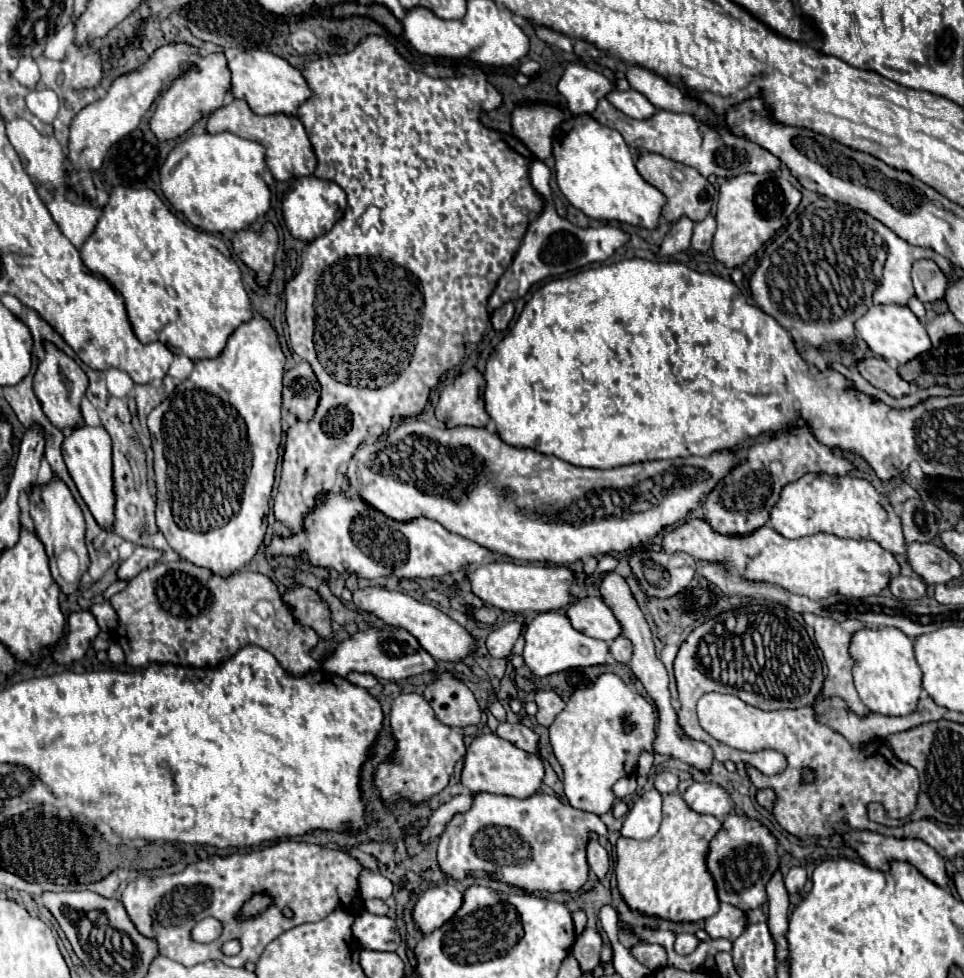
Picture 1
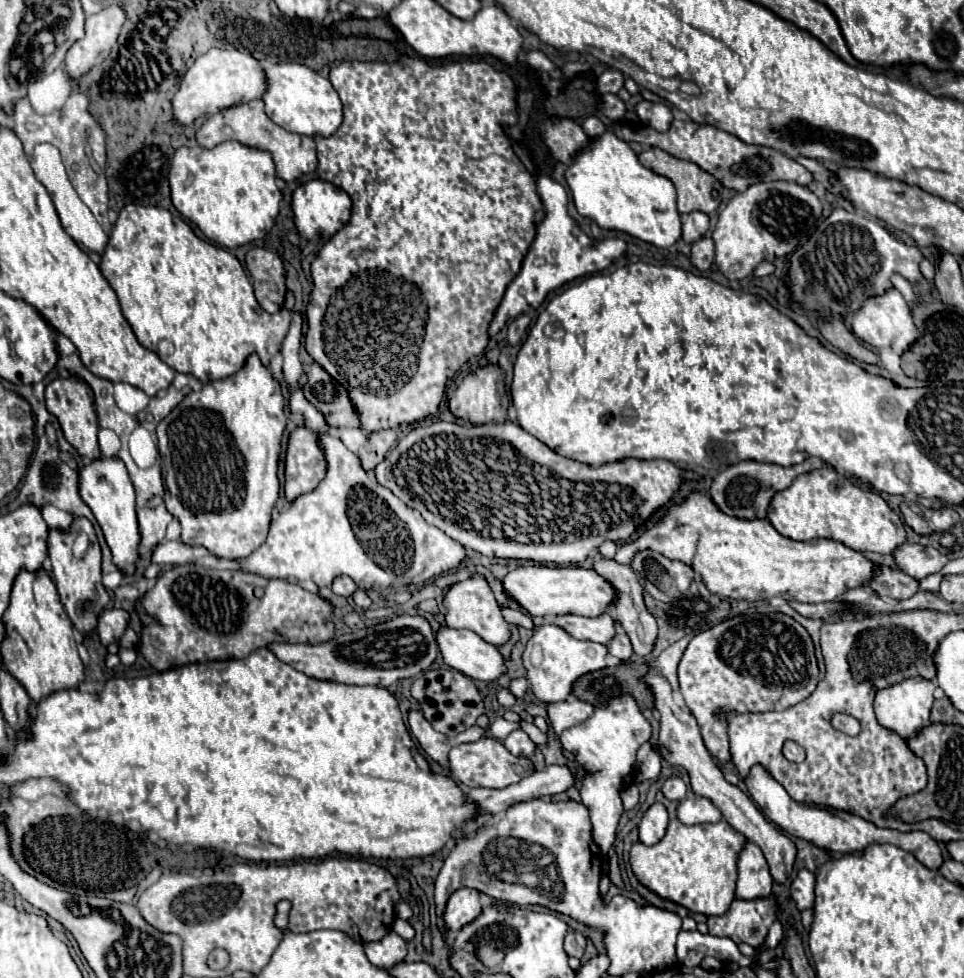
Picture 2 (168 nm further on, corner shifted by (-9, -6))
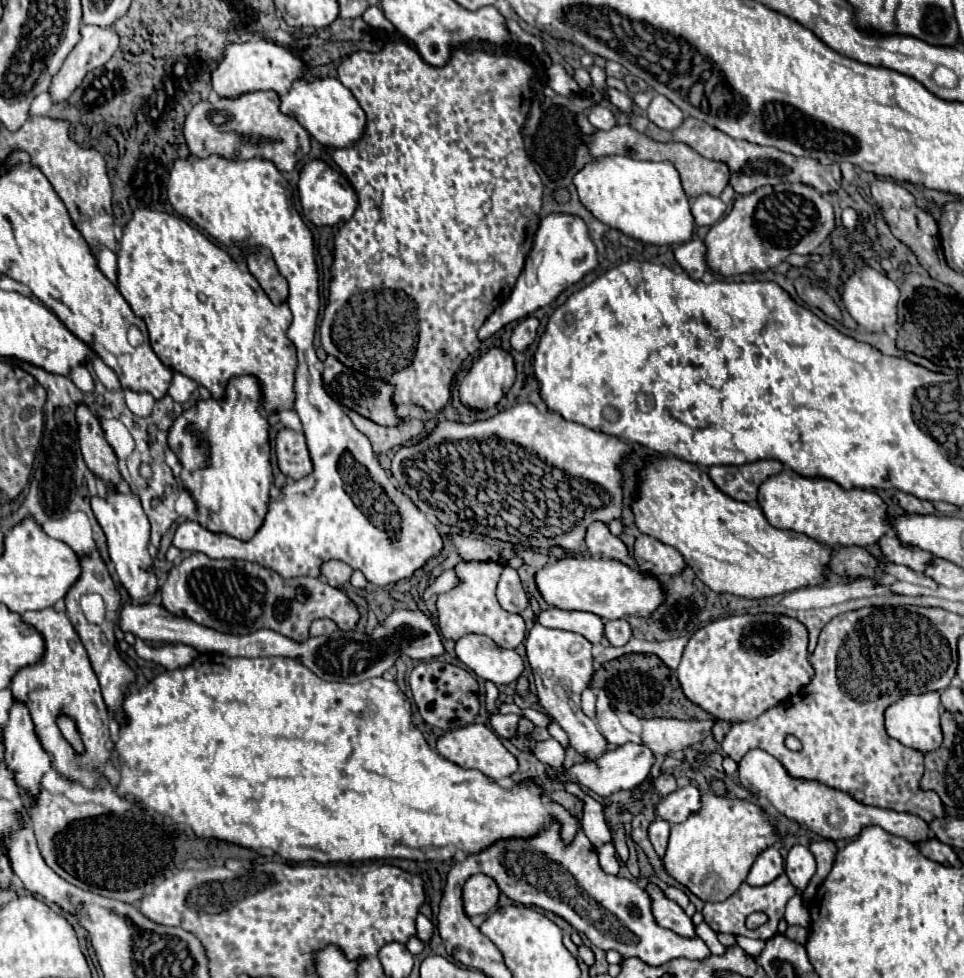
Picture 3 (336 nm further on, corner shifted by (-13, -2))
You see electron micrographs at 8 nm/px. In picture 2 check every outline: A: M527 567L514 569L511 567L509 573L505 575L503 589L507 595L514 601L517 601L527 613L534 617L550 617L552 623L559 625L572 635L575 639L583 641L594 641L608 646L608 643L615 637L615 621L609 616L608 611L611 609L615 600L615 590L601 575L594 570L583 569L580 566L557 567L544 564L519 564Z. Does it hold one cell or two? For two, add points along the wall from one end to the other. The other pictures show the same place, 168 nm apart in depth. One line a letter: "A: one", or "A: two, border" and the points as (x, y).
A: two, border (607, 612), (601, 612), (595, 616), (565, 613), (553, 617)

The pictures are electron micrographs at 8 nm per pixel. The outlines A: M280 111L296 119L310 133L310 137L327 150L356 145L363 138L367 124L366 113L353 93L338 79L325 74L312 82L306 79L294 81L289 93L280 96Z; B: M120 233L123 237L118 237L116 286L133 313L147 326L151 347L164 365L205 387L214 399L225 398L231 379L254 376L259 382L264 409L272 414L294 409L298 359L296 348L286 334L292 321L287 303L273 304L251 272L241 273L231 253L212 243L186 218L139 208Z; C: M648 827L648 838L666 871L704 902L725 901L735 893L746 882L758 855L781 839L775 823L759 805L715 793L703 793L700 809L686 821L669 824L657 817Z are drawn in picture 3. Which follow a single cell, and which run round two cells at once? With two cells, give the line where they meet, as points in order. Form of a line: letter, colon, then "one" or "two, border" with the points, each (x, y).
A: one
B: one
C: two, border (670, 824), (668, 841), (662, 858)

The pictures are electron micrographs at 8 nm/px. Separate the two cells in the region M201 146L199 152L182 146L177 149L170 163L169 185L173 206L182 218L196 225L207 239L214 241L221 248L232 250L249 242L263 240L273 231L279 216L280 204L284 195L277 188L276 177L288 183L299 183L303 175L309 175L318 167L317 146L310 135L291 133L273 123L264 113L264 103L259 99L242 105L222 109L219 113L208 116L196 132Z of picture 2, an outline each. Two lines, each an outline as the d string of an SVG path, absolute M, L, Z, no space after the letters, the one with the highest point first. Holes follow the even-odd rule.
M261 98L222 109L219 113L208 116L197 130L196 138L201 148L211 149L224 141L234 140L249 147L267 150L273 156L276 177L281 178L287 184L299 183L303 175L315 172L318 167L317 146L313 137L291 133L273 123L264 113L264 103Z
M229 140L211 149L201 148L196 152L189 147L177 149L170 163L169 185L173 206L182 218L196 225L207 239L214 241L221 248L232 250L249 242L263 240L273 231L279 216L280 204L284 195L276 184L276 169L273 156L267 150L243 145L239 141Z

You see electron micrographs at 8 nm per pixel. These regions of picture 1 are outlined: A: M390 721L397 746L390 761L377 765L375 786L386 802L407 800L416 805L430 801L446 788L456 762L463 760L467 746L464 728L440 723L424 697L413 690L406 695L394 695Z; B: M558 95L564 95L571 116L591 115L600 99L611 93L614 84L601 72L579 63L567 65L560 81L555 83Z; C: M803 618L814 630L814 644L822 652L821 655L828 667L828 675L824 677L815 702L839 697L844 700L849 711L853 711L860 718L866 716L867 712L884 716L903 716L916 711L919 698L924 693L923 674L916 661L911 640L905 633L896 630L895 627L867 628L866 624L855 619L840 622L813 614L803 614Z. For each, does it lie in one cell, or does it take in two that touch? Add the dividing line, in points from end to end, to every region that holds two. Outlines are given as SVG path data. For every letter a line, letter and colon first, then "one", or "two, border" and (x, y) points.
A: one
B: one
C: two, border (866, 628), (860, 628), (851, 637), (848, 650), (853, 659), (855, 691), (869, 711)

